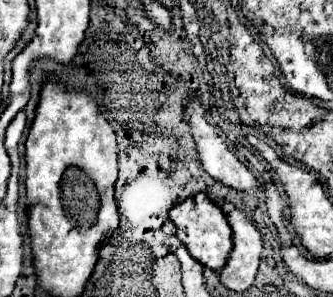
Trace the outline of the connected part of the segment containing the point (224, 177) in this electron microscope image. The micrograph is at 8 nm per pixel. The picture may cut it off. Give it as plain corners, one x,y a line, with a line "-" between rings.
197,99
187,103
185,119
193,129
203,169
223,185
235,191
253,191
259,187
255,175
229,151
225,141
213,131
205,119
205,109

